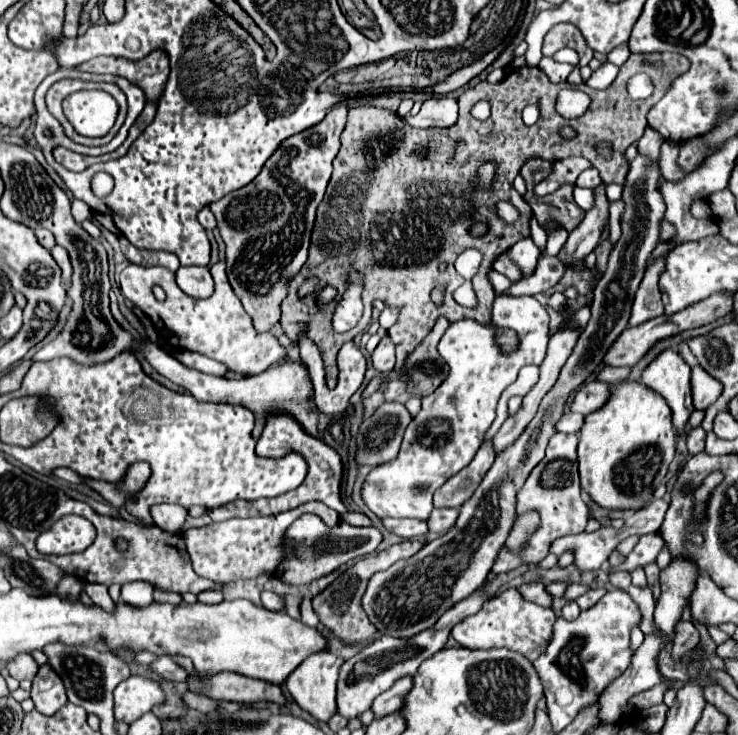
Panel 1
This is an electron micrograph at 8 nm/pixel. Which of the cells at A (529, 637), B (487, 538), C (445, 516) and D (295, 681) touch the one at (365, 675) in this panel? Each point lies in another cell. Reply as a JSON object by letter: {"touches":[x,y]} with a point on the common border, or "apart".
{"A":{"touches":[469,615]},"B":{"touches":[434,624]},"C":"apart","D":{"touches":[339,669]}}

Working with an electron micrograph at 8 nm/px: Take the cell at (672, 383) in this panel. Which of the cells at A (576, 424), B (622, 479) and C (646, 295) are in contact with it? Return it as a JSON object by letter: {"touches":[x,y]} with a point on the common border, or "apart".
{"A":"apart","B":{"touches":[665,402]},"C":"apart"}

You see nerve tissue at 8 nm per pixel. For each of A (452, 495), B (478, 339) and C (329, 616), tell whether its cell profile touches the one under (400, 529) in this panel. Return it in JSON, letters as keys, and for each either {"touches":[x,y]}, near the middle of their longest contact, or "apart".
{"A":"apart","B":{"touches":[406,517]},"C":{"touches":[414,537]}}

